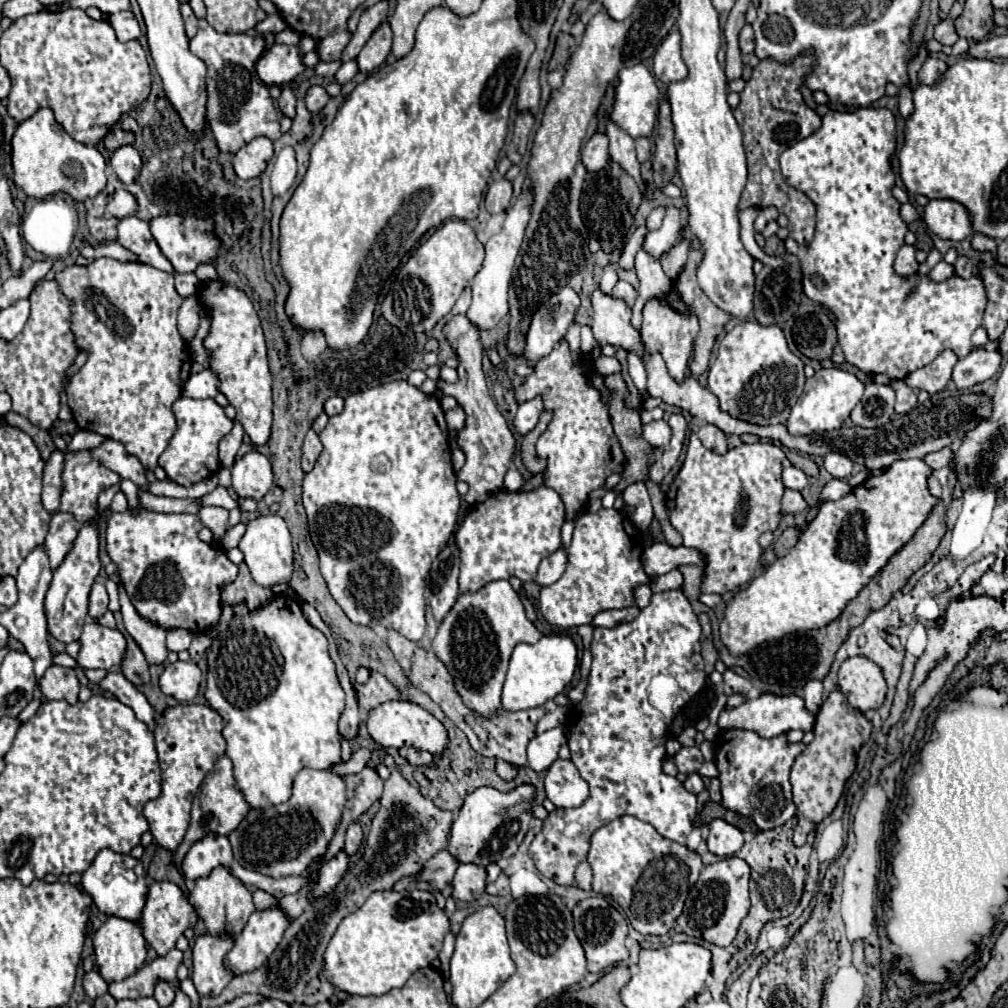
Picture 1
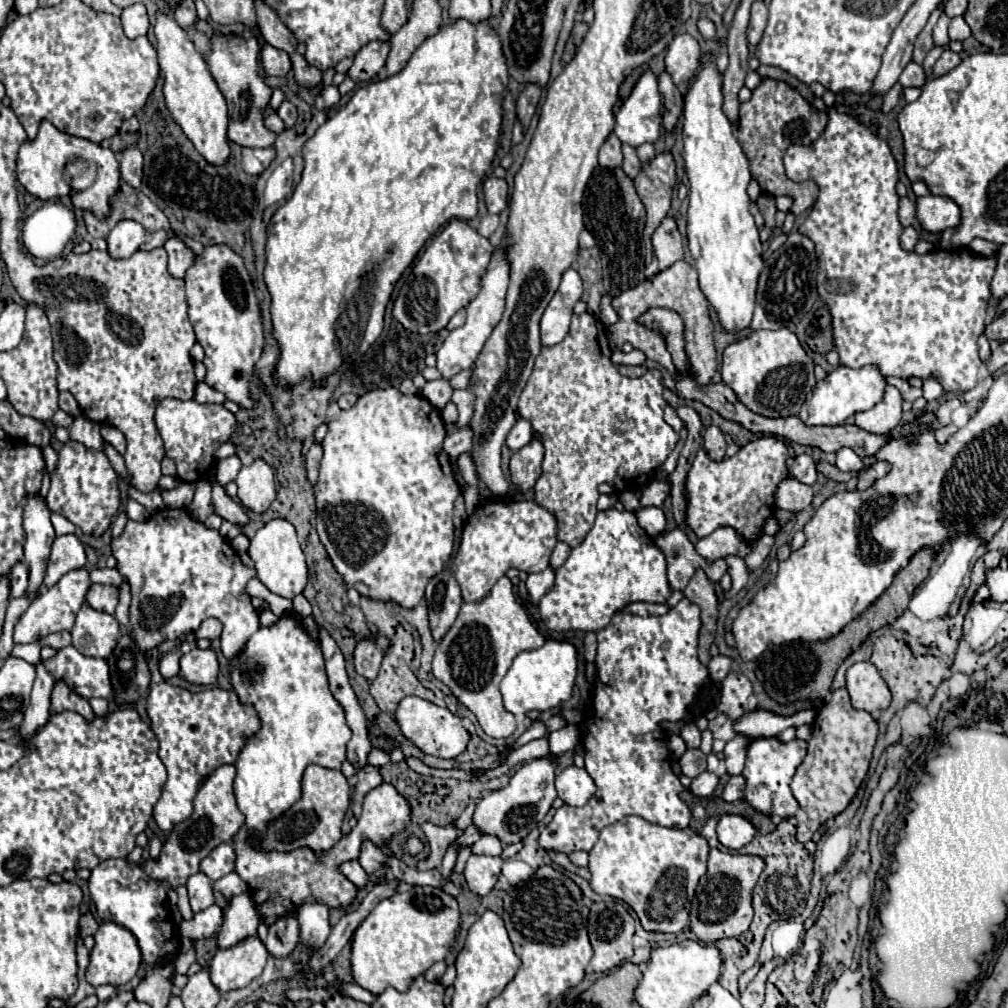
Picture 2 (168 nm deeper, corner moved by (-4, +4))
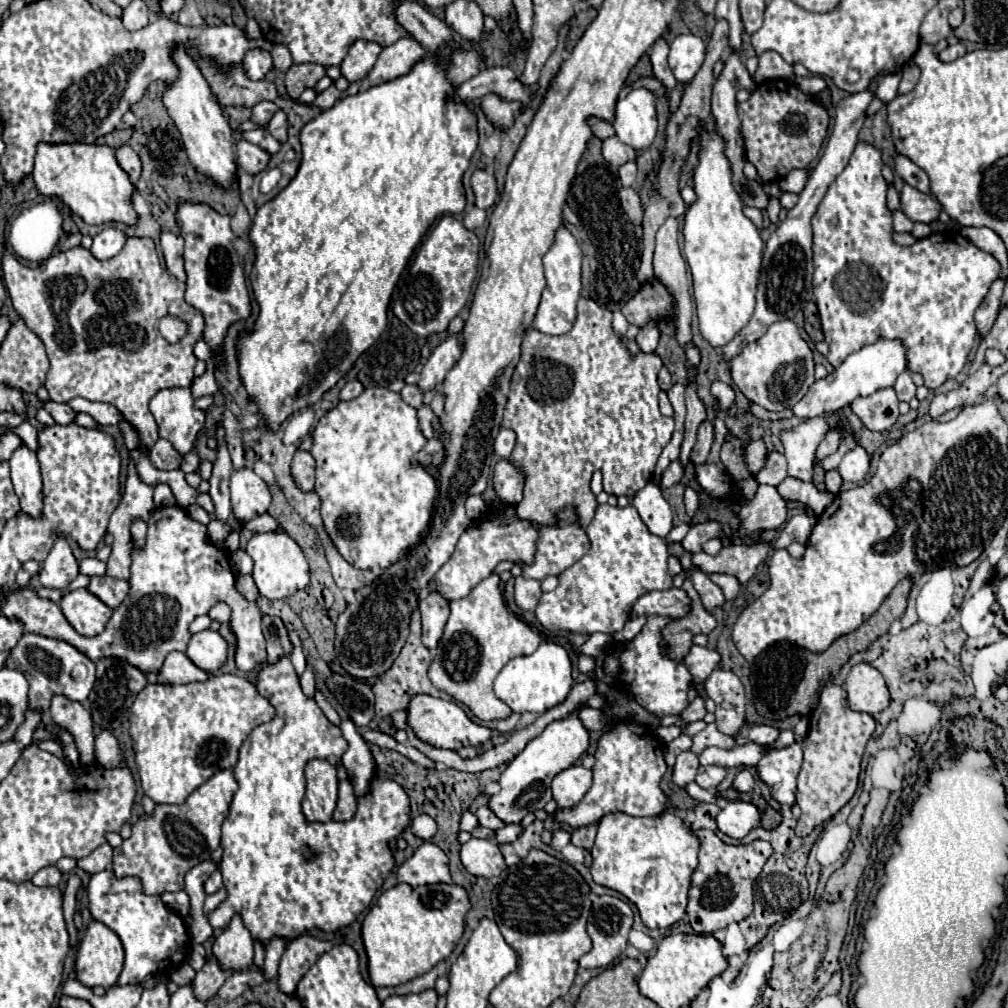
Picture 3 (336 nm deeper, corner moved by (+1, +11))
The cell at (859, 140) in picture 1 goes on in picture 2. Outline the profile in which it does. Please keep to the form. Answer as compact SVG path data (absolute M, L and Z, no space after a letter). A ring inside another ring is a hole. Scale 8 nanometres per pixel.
M831 108L829 112L829 124L823 130L823 134L813 140L809 146L791 146L785 152L785 170L787 170L787 178L791 178L793 182L805 182L805 180L813 180L819 186L819 198L815 202L815 206L811 208L809 216L805 218L805 222L799 226L799 234L807 236L809 240L815 242L815 252L819 258L819 274L817 274L817 292L821 296L821 300L829 306L829 312L833 316L833 340L835 340L835 348L839 352L841 364L849 366L849 368L863 368L863 366L877 366L879 372L883 376L895 376L895 378L927 378L927 376L937 376L945 388L945 392L965 392L971 390L980 380L986 378L990 373L987 367L979 357L977 350L977 338L983 334L985 328L985 310L987 310L987 302L991 296L989 284L995 272L995 258L983 258L973 254L971 250L935 250L933 254L925 254L919 256L915 252L905 252L899 246L899 236L903 232L903 226L899 222L897 210L899 210L899 196L895 192L895 184L897 184L897 162L891 154L889 144L879 138L879 124L865 124L861 120L857 120L851 114L841 114L835 108Z

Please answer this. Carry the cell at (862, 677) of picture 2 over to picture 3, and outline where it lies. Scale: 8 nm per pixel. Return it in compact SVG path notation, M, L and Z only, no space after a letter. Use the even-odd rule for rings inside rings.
M868 663L852 667L846 677L844 689L848 693L848 705L852 711L862 711L876 717L890 703L890 693L884 683L884 677Z

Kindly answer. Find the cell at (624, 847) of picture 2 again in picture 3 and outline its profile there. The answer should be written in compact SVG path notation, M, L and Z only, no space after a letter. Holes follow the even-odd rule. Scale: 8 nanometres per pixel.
M620 811L600 819L592 847L592 877L628 897L650 929L664 929L686 917L690 877L698 867L698 839L688 825L672 813L660 817L632 817Z

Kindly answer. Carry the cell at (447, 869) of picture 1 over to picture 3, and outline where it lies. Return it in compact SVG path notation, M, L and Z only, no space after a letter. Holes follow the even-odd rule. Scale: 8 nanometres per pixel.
M508 823L504 829L496 831L496 841L498 843L514 843L520 833L522 833L522 825L520 823Z

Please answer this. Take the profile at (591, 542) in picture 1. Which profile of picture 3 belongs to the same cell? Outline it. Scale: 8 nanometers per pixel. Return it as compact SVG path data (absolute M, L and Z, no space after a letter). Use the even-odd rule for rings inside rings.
M598 505L596 515L592 523L586 527L588 539L592 541L590 553L586 553L578 563L568 567L558 577L558 587L552 593L544 593L538 607L536 607L536 619L548 629L564 629L572 633L592 635L592 633L616 633L624 627L628 621L630 609L636 603L638 597L644 593L656 591L656 589L670 589L672 577L668 573L668 547L666 541L658 535L652 535L646 527L646 523L640 519L638 511L632 505L626 507L612 507L612 505Z

